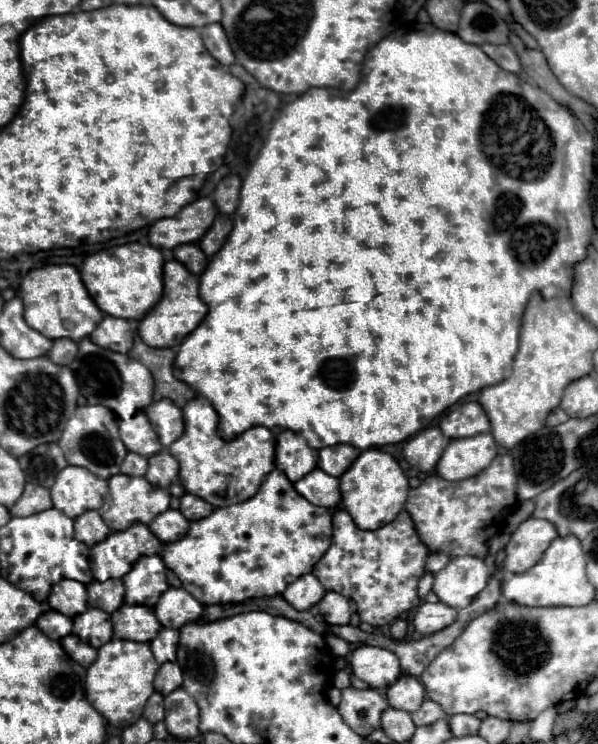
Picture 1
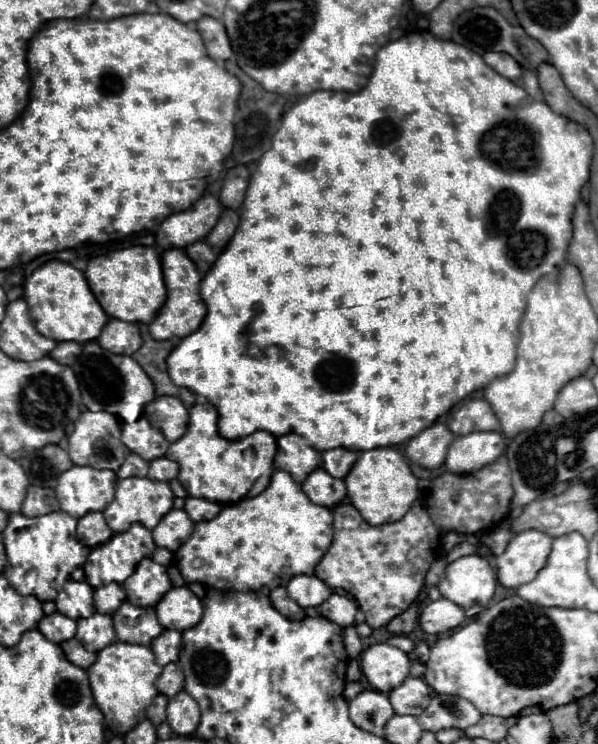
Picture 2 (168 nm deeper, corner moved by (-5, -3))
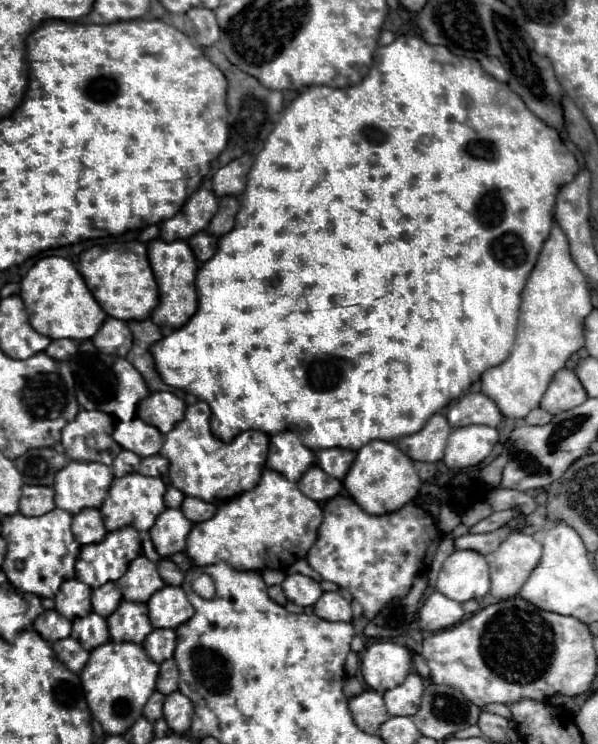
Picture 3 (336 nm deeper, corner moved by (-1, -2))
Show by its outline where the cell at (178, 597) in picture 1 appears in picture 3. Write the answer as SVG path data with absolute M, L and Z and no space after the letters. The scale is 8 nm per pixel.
M165 586L163 590L157 590L149 598L147 608L153 628L177 628L195 614L183 588L179 586Z

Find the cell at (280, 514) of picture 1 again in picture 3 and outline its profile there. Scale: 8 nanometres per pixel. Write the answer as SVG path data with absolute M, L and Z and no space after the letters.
M265 468L261 482L253 490L219 506L215 518L193 526L187 536L185 554L193 566L222 561L235 570L261 572L271 568L285 572L291 564L307 556L321 522L323 510L315 500L301 494L297 484L283 478L283 474Z

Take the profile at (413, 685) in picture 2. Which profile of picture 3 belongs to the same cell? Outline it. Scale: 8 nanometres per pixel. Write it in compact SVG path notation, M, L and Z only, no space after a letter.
M411 672L403 684L385 692L385 706L391 716L413 716L419 710L423 696L423 678Z

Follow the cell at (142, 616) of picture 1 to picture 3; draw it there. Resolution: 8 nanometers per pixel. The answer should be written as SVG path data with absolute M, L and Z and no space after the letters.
M123 600L119 608L107 618L109 634L115 642L135 642L141 644L145 636L153 630L147 614L147 606L139 602Z

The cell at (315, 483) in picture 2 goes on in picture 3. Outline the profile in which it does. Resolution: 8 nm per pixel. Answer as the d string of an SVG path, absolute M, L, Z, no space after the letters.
M311 466L307 470L307 474L303 474L303 478L299 480L299 490L303 490L303 494L307 494L307 498L315 500L315 502L327 502L333 496L337 496L341 492L341 482L337 478L331 478L327 474L323 474L323 470L319 470L319 466Z

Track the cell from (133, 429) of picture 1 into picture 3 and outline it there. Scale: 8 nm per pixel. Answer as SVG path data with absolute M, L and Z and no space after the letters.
M133 418L131 422L117 424L113 438L125 448L135 452L137 456L153 456L163 446L163 434L155 430L155 426L147 426L141 418Z

